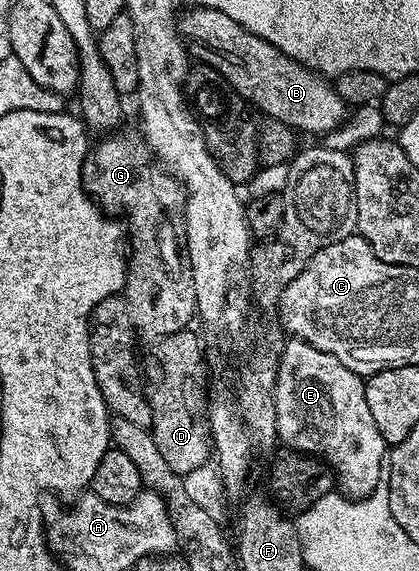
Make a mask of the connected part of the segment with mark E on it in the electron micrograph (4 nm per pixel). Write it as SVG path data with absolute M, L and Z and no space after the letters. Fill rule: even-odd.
M290 338L281 354L273 396L277 439L293 451L302 451L305 455L312 455L314 459L323 460L333 472L336 486L350 499L366 499L375 489L375 485L383 481L387 444L383 441L383 433L379 433L379 428L371 418L365 379L347 369L343 361L331 357L331 353L323 353L323 349L315 349L315 345L307 341Z

